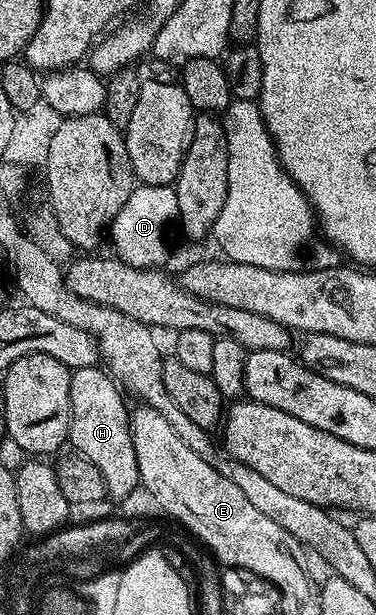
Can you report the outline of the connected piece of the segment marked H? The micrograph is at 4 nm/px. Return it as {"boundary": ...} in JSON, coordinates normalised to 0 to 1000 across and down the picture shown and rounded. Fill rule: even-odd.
{"boundary":[[[266,595],[223,597],[189,608],[189,672],[184,673],[184,712],[194,720],[191,732],[215,740],[231,750],[263,763],[263,769],[279,784],[279,803],[295,813],[332,811],[354,797],[367,797],[375,777],[370,776],[370,756],[359,750],[359,724],[348,711],[348,691],[343,689],[346,663],[332,663],[332,649],[324,631],[287,602]]]}

